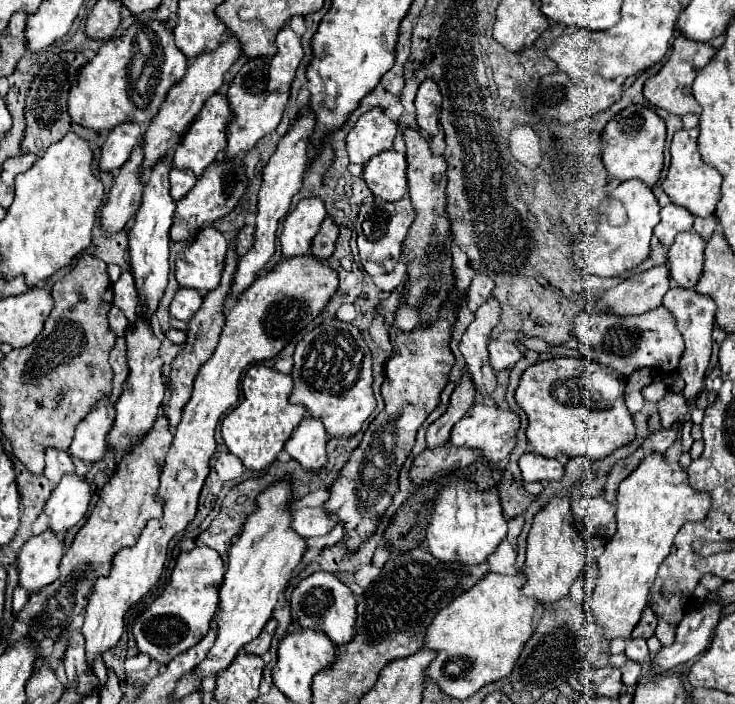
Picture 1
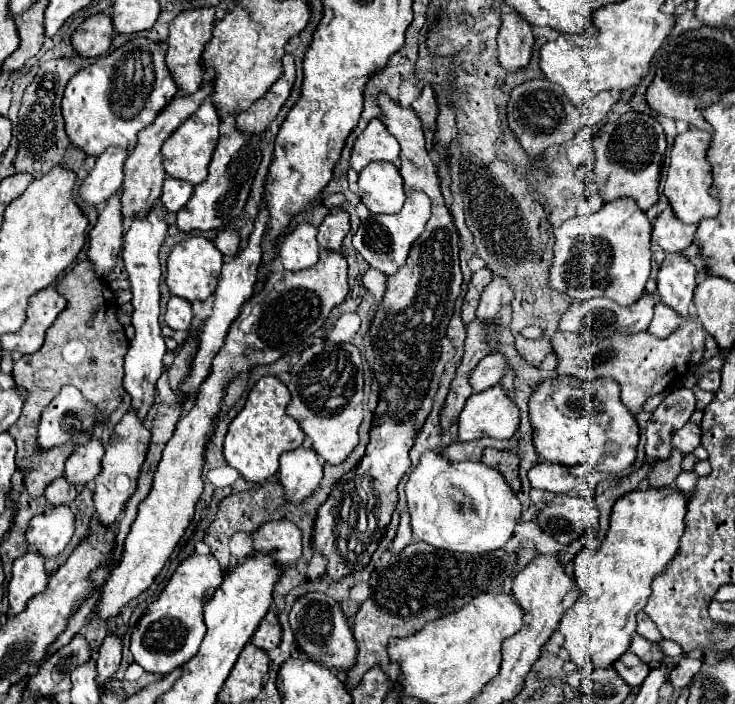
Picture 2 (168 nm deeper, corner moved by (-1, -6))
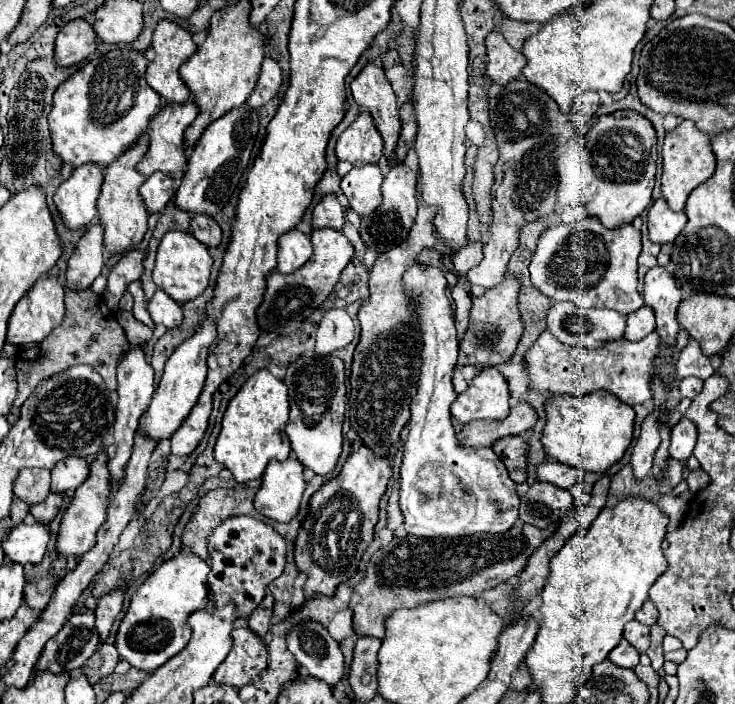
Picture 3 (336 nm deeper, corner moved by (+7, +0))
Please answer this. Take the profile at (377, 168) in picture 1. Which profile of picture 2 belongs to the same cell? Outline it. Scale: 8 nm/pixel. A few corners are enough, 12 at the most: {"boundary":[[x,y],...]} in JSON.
{"boundary":[[394,163],[360,171],[360,201],[370,213],[396,213],[404,183]]}

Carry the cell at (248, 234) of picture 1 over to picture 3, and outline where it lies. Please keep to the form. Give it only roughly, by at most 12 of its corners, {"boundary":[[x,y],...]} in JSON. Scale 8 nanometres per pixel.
{"boundary":[[194,215],[192,235],[218,247],[222,229],[212,217]]}

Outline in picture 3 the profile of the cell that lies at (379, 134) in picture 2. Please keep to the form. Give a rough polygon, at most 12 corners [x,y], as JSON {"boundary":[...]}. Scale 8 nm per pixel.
{"boundary":[[372,115],[338,137],[336,155],[348,163],[378,163],[382,137]]}

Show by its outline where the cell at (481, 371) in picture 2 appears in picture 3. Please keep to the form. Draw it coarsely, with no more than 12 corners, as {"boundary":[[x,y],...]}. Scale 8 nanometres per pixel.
{"boundary":[[476,365],[456,367],[454,383],[456,393],[464,389],[478,373]]}

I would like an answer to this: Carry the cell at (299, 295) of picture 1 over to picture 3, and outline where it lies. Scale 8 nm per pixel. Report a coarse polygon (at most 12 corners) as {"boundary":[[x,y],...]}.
{"boundary":[[314,229],[314,255],[268,275],[260,331],[290,337],[328,299],[354,255]]}

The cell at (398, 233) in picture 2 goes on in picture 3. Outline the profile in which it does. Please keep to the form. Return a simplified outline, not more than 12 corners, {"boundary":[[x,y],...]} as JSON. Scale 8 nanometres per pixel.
{"boundary":[[398,163],[384,201],[360,219],[364,245],[384,253],[416,221],[418,173]]}

